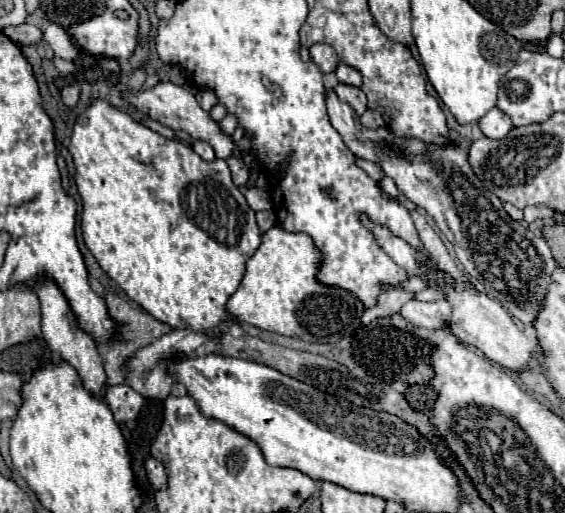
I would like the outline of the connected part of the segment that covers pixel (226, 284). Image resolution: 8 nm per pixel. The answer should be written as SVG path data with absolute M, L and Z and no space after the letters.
M92 100L92 104L78 116L74 128L72 128L72 142L70 142L70 154L76 166L76 186L78 186L78 194L82 196L82 238L88 246L88 250L94 254L96 262L100 264L100 268L136 302L140 304L148 314L152 314L156 320L170 324L172 328L190 328L190 330L206 330L212 336L218 336L218 326L222 322L228 320L228 312L226 312L226 300L234 294L234 290L240 284L242 278L242 270L244 270L244 262L246 258L250 258L250 254L254 254L254 250L260 246L260 230L256 226L254 220L254 210L246 204L244 196L240 194L240 190L232 184L230 180L230 170L226 166L224 160L214 160L214 162L204 162L192 148L184 146L178 140L168 140L156 132L152 132L150 128L146 128L144 124L136 122L130 114L120 112L118 108L110 106L106 100Z

